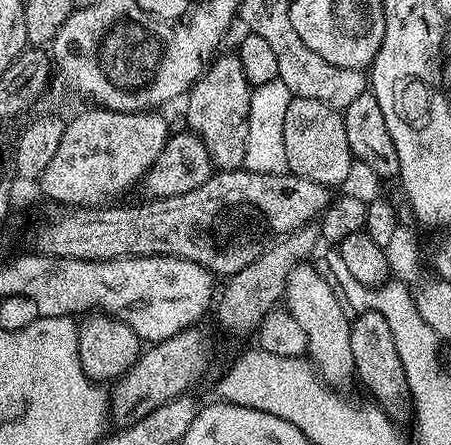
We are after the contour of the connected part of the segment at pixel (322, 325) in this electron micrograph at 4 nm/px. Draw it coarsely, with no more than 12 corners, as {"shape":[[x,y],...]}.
{"shape":[[311,263],[289,275],[285,308],[331,387],[355,377],[352,318]]}

